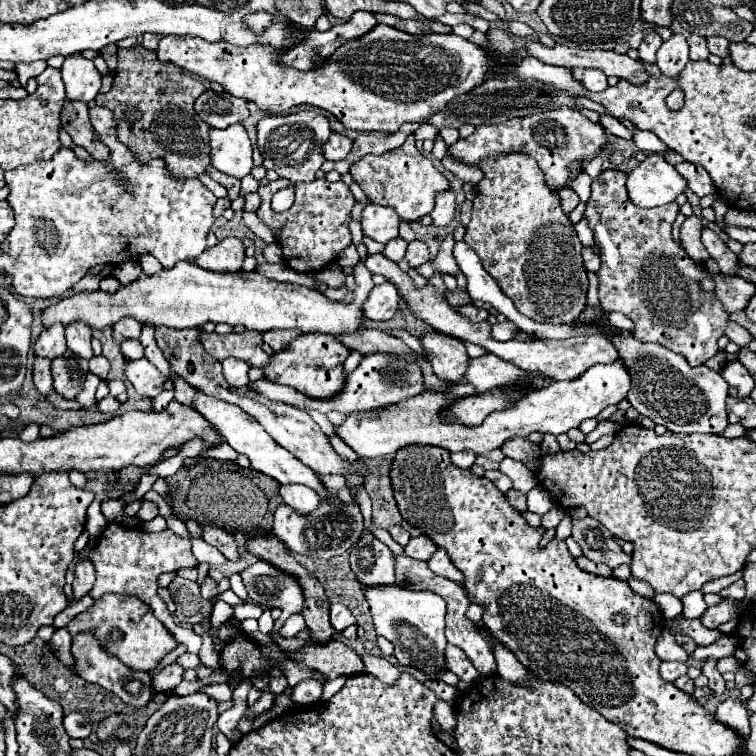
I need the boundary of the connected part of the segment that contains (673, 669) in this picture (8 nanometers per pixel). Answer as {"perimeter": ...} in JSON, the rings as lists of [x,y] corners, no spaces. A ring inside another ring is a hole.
{"perimeter":[[[662,662],[660,666],[660,676],[668,682],[674,682],[682,674],[686,674],[686,664],[682,662]]]}

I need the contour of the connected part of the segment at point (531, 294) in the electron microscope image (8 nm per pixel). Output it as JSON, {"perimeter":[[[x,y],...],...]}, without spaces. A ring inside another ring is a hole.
{"perimeter":[[[500,154],[498,158],[486,158],[482,160],[480,170],[484,172],[484,178],[478,182],[472,220],[466,228],[464,242],[476,250],[484,268],[524,316],[536,322],[572,324],[586,306],[588,278],[580,256],[582,244],[574,224],[560,208],[558,192],[546,186],[540,166],[528,154]]]}

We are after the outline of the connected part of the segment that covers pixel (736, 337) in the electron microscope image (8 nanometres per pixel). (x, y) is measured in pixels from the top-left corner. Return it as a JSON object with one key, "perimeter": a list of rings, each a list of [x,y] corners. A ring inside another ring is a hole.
{"perimeter":[[[728,322],[728,326],[726,326],[726,332],[724,332],[724,334],[728,336],[728,340],[730,340],[730,342],[738,344],[740,348],[744,348],[744,346],[752,340],[750,332],[748,332],[746,328],[742,328],[740,324],[736,324],[736,322]]]}

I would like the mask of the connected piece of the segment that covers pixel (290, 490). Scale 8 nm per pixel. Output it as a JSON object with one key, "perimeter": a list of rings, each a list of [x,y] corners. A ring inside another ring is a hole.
{"perimeter":[[[280,486],[280,496],[288,506],[298,510],[298,514],[310,514],[318,508],[318,494],[310,490],[308,486]]]}

